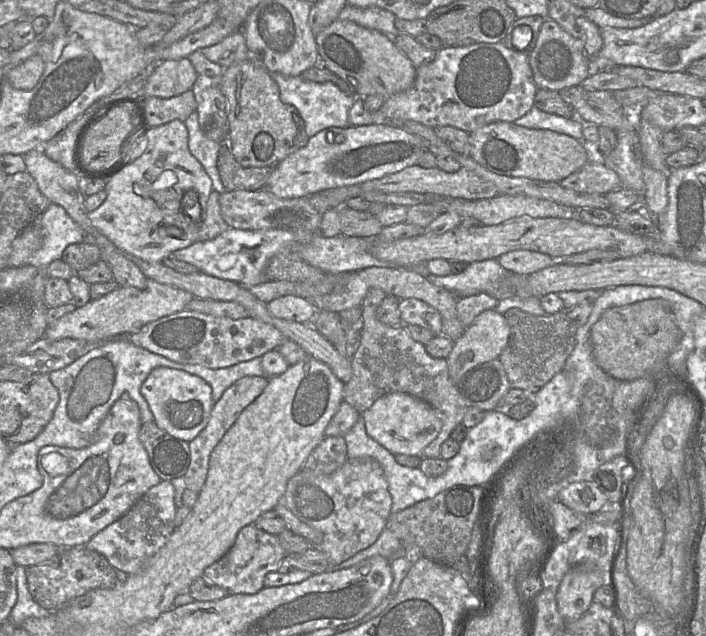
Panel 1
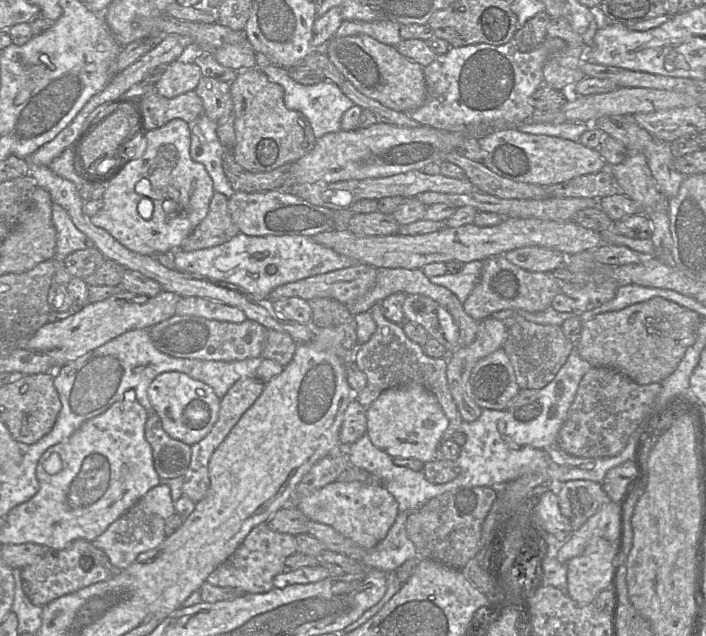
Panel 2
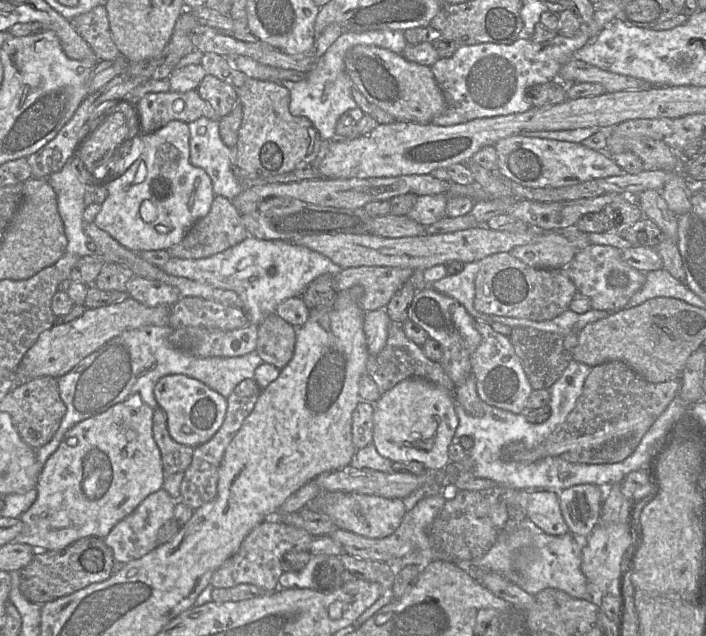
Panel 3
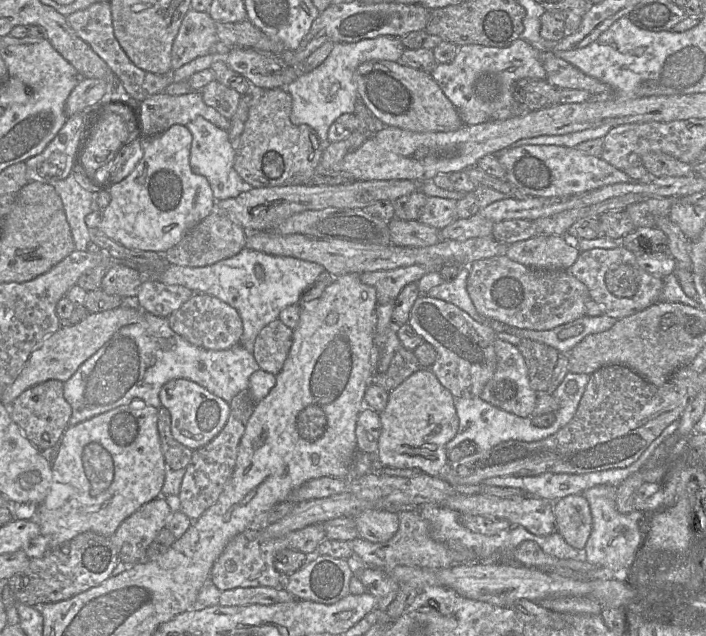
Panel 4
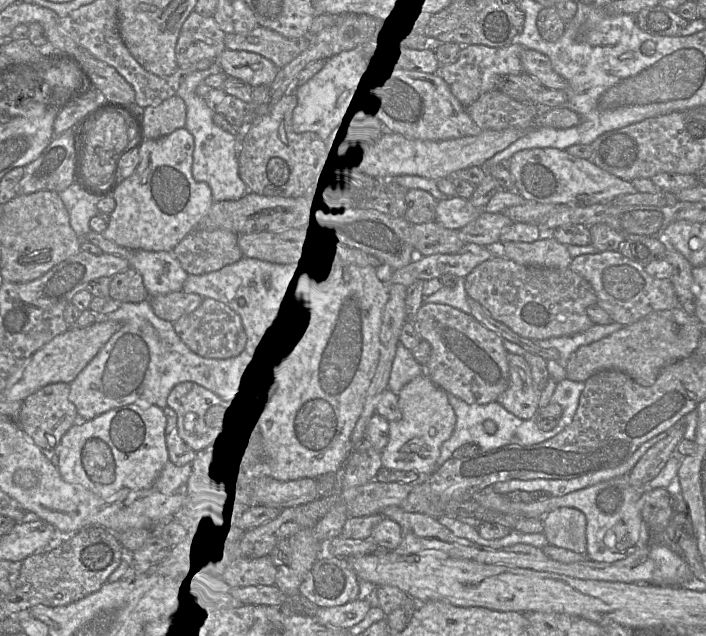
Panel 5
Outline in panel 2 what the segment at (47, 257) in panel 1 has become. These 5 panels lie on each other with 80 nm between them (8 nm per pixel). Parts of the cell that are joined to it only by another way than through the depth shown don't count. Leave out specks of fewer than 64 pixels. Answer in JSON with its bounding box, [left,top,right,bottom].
[52,203,87,262]

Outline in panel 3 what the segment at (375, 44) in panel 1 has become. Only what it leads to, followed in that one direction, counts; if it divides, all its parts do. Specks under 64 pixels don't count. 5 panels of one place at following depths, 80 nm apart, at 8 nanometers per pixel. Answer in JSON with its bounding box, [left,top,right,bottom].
[344,45,446,124]

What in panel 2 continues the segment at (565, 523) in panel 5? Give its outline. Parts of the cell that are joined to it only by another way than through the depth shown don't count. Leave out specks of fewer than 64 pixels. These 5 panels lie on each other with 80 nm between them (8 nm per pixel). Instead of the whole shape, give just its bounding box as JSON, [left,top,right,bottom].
[557,480,608,531]

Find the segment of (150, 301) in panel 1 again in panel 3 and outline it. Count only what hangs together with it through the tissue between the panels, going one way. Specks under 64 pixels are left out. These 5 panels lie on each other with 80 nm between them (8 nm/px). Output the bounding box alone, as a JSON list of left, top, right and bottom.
[14,295,171,385]

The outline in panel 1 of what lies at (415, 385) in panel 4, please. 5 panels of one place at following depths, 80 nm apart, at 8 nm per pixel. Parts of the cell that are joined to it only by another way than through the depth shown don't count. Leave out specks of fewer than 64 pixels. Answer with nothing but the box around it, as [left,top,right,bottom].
[361,392,442,457]

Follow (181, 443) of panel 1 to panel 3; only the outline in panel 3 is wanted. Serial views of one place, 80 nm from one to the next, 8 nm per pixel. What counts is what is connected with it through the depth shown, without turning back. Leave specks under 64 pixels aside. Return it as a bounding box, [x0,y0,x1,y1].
[153,408,194,477]

